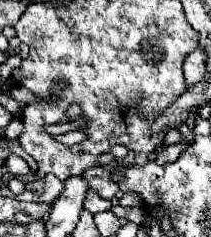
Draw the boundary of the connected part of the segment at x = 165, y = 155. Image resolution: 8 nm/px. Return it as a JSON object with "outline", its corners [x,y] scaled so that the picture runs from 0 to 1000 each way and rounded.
{"outline":[[[858,591],[858,608],[810,608],[810,616],[782,616],[754,650],[744,650],[744,692],[791,692],[791,684],[829,684],[848,667],[848,650],[867,641],[886,608]]]}

